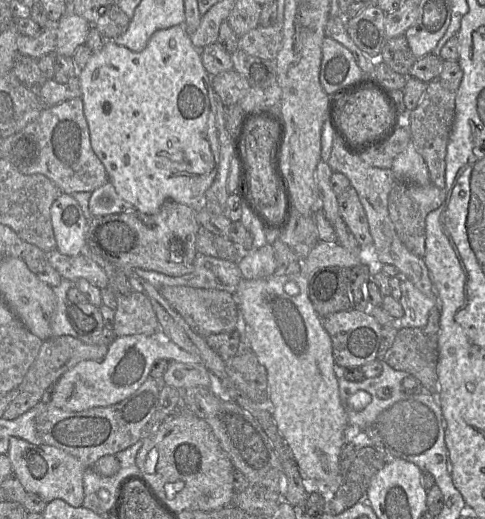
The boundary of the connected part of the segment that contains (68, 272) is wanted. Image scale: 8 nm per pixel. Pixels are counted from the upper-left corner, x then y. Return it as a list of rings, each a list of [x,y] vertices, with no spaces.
[[[55,249],[47,252],[47,259],[63,279],[75,283],[78,279],[83,278],[99,289],[107,288],[108,278],[106,273],[87,256],[82,254],[67,256]]]

